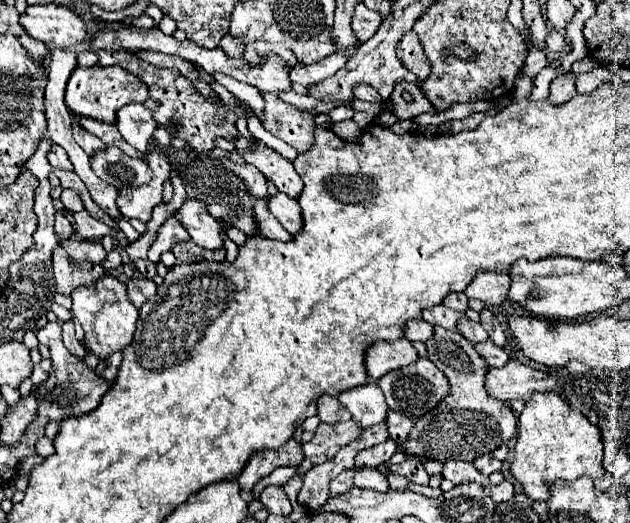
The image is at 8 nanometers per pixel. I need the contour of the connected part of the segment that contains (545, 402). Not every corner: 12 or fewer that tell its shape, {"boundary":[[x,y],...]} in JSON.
{"boundary":[[534,393],[518,417],[510,473],[546,501],[546,481],[592,477],[602,433],[558,393]]}

